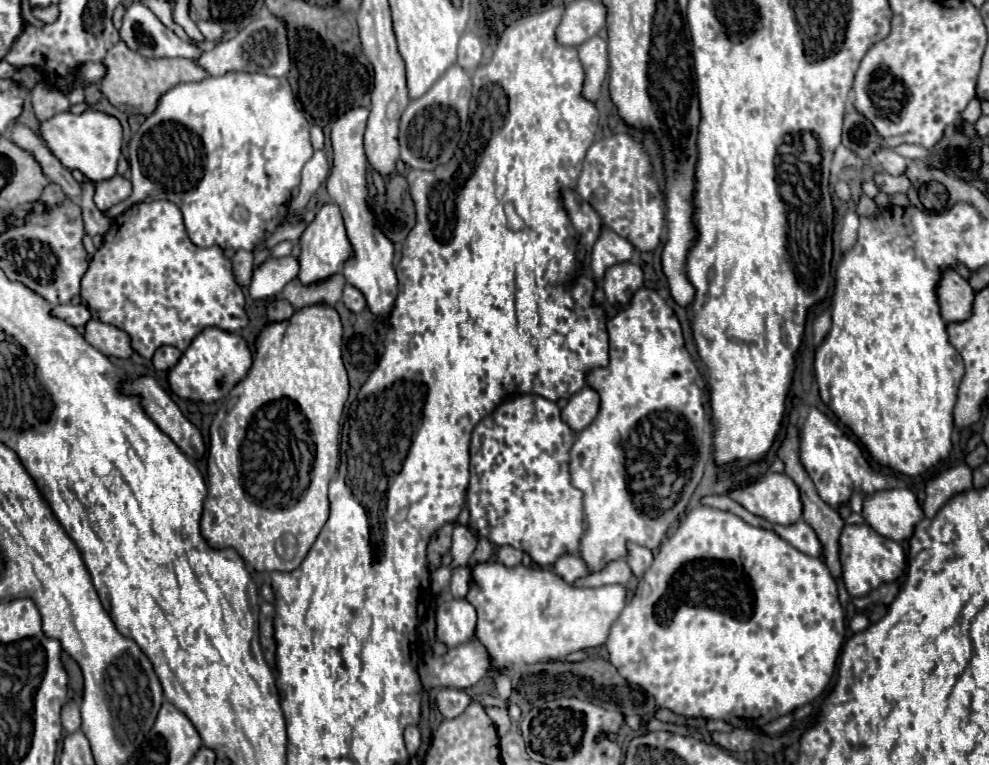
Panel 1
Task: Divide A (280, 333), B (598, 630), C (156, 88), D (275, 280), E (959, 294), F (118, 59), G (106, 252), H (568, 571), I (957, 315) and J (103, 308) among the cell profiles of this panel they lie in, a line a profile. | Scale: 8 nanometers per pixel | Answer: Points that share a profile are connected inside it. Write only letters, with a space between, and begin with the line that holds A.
A
B
C F
D
E I
G J
H

